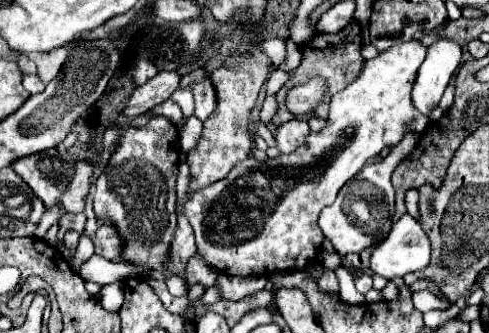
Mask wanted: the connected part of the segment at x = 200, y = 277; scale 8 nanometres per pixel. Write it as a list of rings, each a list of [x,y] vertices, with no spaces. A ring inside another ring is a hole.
[[[197,255],[189,259],[187,265],[187,282],[190,286],[203,283],[205,287],[211,287],[217,279],[217,271],[209,269],[209,265],[205,265]]]

